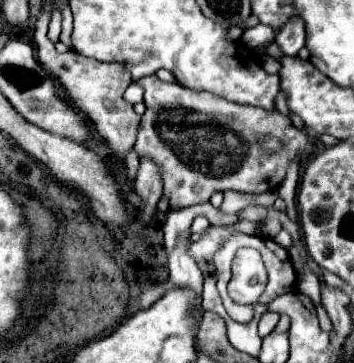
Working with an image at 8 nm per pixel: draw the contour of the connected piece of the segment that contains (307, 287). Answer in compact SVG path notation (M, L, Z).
M305 272L298 277L298 291L311 298L314 304L321 303L320 281L314 273Z

